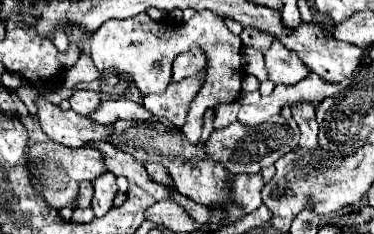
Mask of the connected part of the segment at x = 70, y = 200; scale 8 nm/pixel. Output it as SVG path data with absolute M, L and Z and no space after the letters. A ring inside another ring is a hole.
M27 115L21 119L27 133L29 133L29 171L31 171L31 183L33 187L45 197L47 207L53 207L55 211L69 207L69 209L77 209L77 197L79 197L79 183L83 179L95 179L97 175L101 175L105 171L103 165L103 157L99 155L99 151L95 151L93 147L81 147L79 151L63 147L51 139L47 139L47 135L43 133L43 129L39 127L37 117Z

